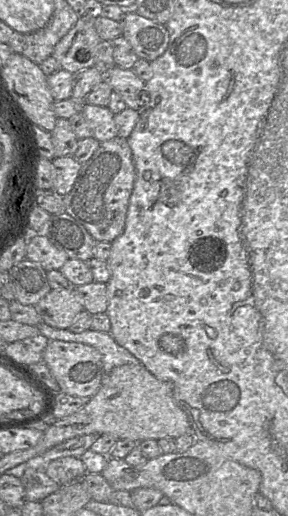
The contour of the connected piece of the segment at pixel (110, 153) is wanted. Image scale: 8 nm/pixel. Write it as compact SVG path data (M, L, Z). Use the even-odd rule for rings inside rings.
M116 136L111 140L100 142L91 158L81 164L72 189L64 195L65 212L79 221L97 242L112 242L123 233L135 179L136 168L127 138Z

